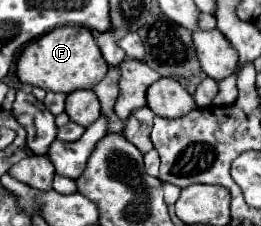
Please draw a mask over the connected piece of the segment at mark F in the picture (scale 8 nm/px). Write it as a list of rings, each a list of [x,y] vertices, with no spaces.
[[[56,27],[36,41],[28,43],[16,63],[16,75],[22,83],[42,87],[44,91],[72,93],[76,89],[94,89],[104,79],[108,65],[88,27]]]

